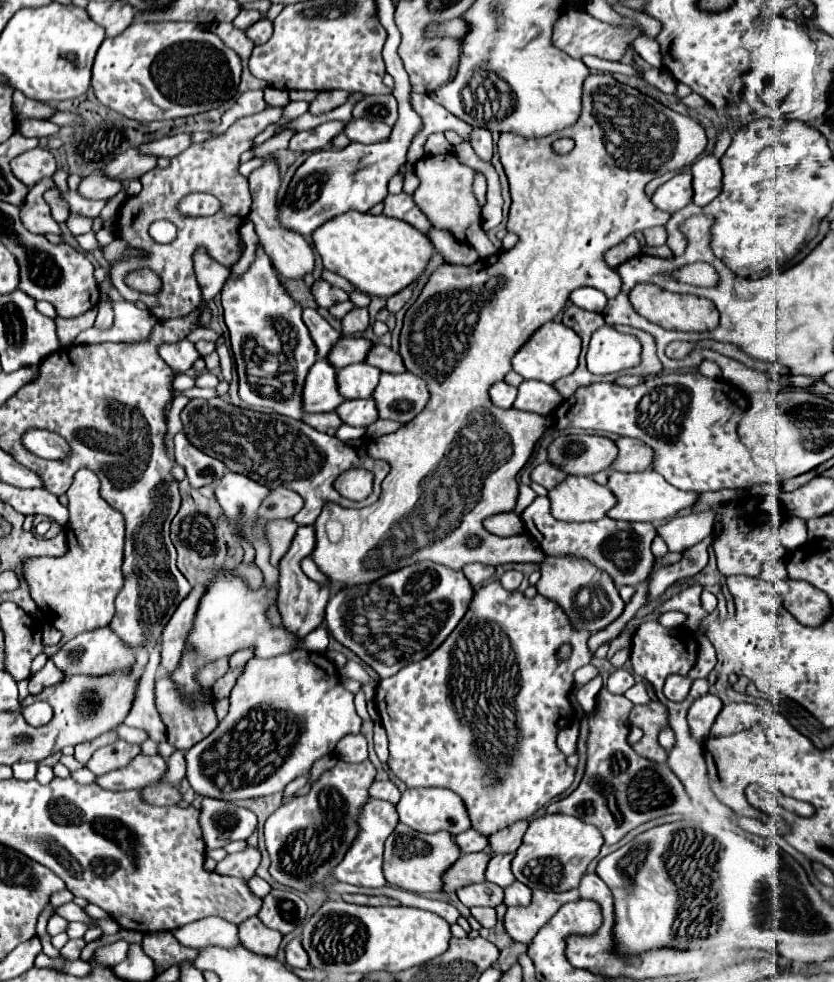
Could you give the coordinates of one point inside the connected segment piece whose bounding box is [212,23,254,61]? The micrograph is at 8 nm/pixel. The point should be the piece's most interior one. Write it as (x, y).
(235, 39)

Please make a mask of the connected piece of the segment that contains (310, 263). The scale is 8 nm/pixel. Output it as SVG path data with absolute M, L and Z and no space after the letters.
M268 157L266 163L248 177L248 181L250 181L250 195L252 195L252 209L250 209L248 219L254 223L256 233L258 233L260 241L262 241L266 253L270 255L274 267L278 269L278 273L282 277L294 279L294 281L304 279L306 275L310 275L314 271L314 251L312 251L310 243L304 237L284 229L276 221L276 213L278 213L276 193L278 193L278 187L280 187L280 173L278 173L278 167L276 167L274 159Z

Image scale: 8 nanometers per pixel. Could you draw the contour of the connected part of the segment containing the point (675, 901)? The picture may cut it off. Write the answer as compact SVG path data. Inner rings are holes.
M676 821L658 825L640 833L634 841L622 845L614 853L598 861L596 873L610 887L614 897L614 929L612 929L614 953L628 957L628 955L642 955L662 947L674 947L674 949L692 947L688 939L674 937L674 921L682 909L684 889L680 883L674 881L674 875L666 867L664 853L670 851L672 839L692 839L696 831L700 831L698 821Z

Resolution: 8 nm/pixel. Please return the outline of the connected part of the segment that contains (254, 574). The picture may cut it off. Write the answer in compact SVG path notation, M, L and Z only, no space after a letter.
M240 565L234 575L236 575L236 577L242 577L242 579L250 585L250 589L258 589L258 585L262 585L262 575L260 575L260 571L258 571L258 569L252 569L252 567L248 567L248 565Z

